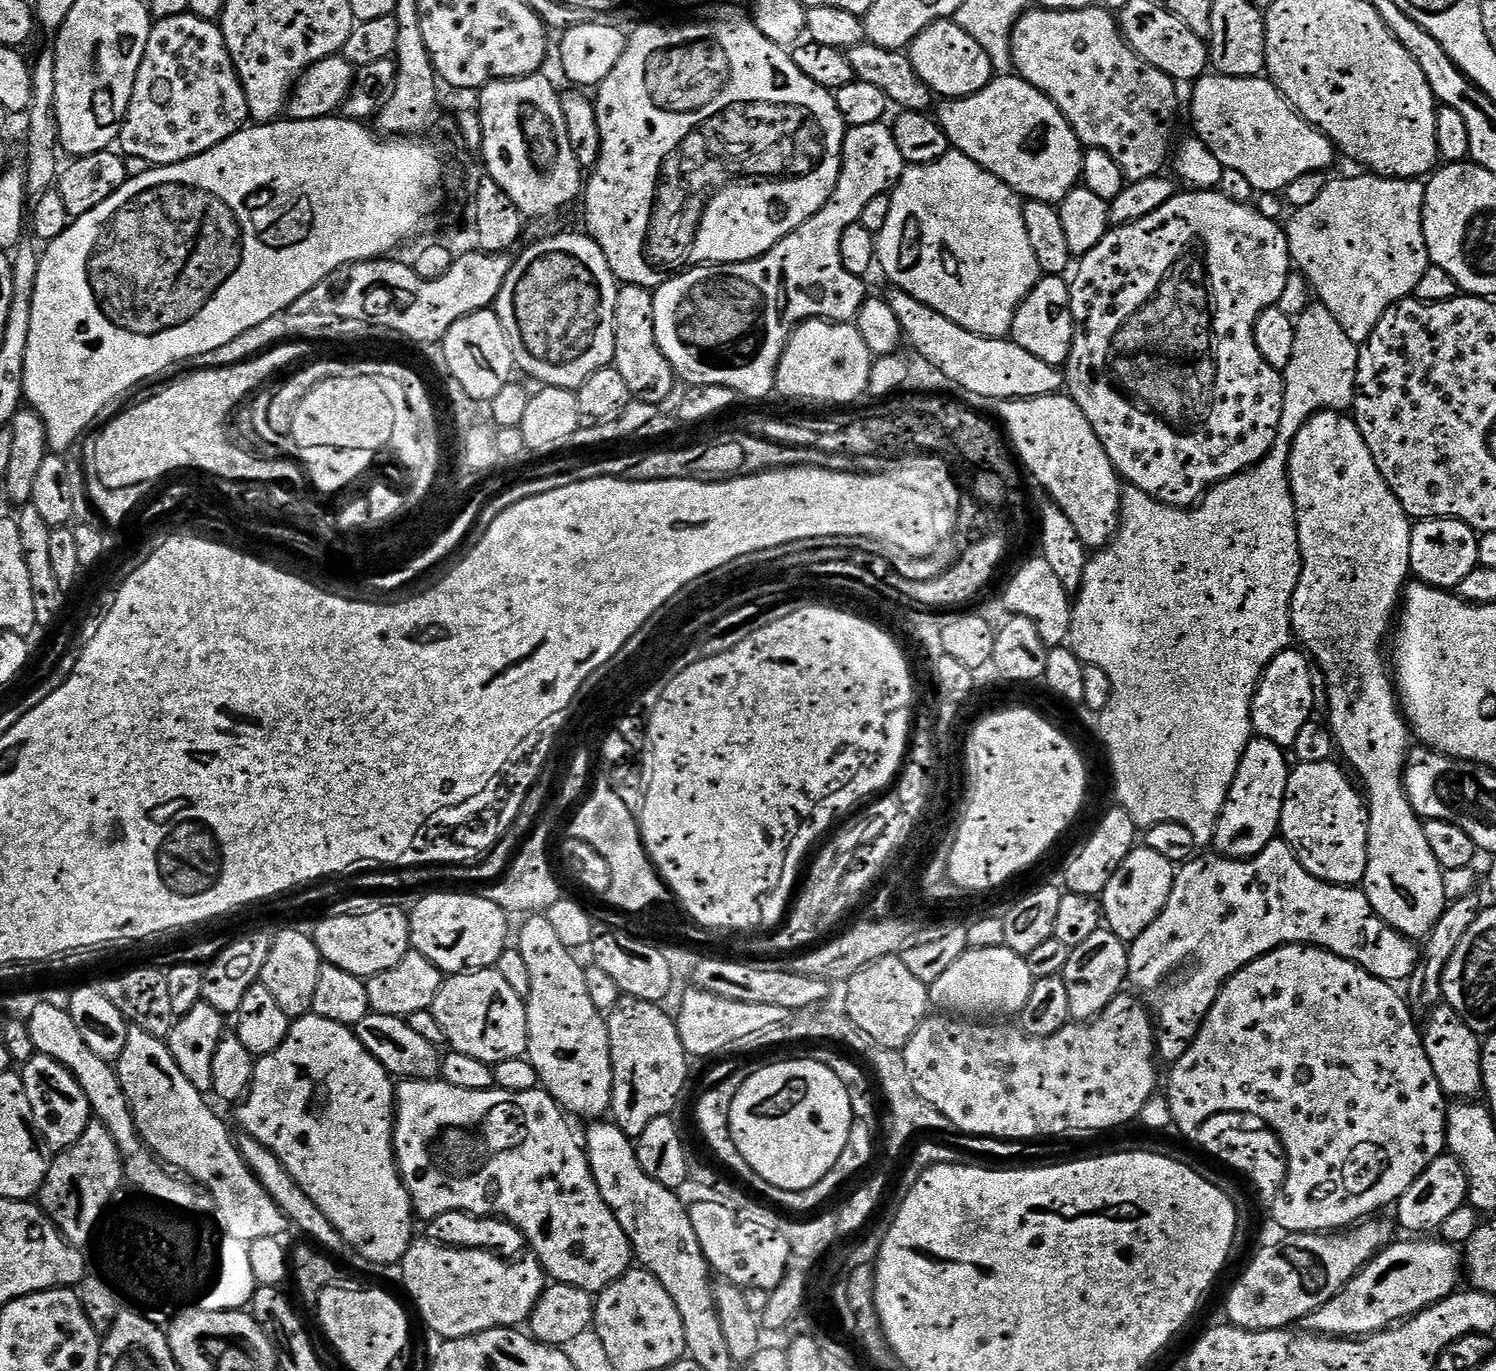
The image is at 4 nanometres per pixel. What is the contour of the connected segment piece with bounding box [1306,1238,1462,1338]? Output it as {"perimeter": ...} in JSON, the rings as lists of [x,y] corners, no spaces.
{"perimeter":[[[1408,1238],[1405,1244],[1381,1247],[1376,1255],[1364,1265],[1364,1269],[1318,1311],[1310,1313],[1306,1321],[1307,1331],[1333,1338],[1363,1338],[1383,1332],[1403,1321],[1412,1319],[1425,1308],[1431,1308],[1457,1291],[1456,1279],[1462,1276],[1462,1256],[1453,1245],[1439,1238]]]}

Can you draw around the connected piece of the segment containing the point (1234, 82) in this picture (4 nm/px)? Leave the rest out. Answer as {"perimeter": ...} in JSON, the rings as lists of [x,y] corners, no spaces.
{"perimeter":[[[1205,74],[1191,85],[1192,88],[1192,128],[1195,139],[1201,140],[1207,148],[1214,154],[1214,158],[1218,158],[1218,162],[1229,173],[1237,172],[1238,175],[1244,176],[1244,180],[1252,188],[1257,188],[1257,193],[1283,193],[1290,182],[1294,182],[1294,178],[1302,178],[1302,174],[1307,172],[1324,172],[1332,164],[1332,159],[1337,159],[1338,153],[1331,140],[1324,135],[1320,129],[1312,124],[1307,124],[1300,113],[1288,103],[1288,99],[1284,97],[1276,85],[1267,78],[1260,76],[1222,76],[1219,74]]]}

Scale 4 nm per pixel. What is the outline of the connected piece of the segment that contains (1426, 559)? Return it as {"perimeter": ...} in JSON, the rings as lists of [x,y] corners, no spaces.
{"perimeter":[[[1422,520],[1412,529],[1410,538],[1410,572],[1419,583],[1428,584],[1431,588],[1445,590],[1459,589],[1462,578],[1470,574],[1480,564],[1479,539],[1476,529],[1460,520]]]}

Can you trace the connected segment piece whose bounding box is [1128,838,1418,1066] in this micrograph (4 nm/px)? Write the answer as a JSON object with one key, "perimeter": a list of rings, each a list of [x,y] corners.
{"perimeter":[[[1272,839],[1252,859],[1227,859],[1219,854],[1213,857],[1213,860],[1193,858],[1177,871],[1170,898],[1162,914],[1150,927],[1142,930],[1138,939],[1131,941],[1128,949],[1128,980],[1134,987],[1145,988],[1148,992],[1159,986],[1160,979],[1167,972],[1186,963],[1188,956],[1196,960],[1197,968],[1193,970],[1192,977],[1185,982],[1184,988],[1176,988],[1165,994],[1164,1001],[1160,1004],[1160,1016],[1158,1012],[1154,1020],[1156,1050],[1159,1059],[1165,1060],[1165,1065],[1175,1064],[1196,1041],[1202,1018],[1212,1009],[1212,1003],[1229,978],[1277,948],[1299,944],[1331,952],[1333,956],[1341,956],[1343,960],[1349,960],[1351,964],[1363,968],[1377,980],[1388,980],[1389,977],[1393,981],[1404,980],[1415,968],[1417,971],[1418,956],[1416,960],[1416,952],[1408,945],[1411,943],[1407,939],[1397,939],[1396,953],[1391,956],[1393,933],[1376,915],[1363,891],[1355,887],[1329,886],[1314,878],[1300,865],[1291,846],[1284,843],[1283,839]]]}

